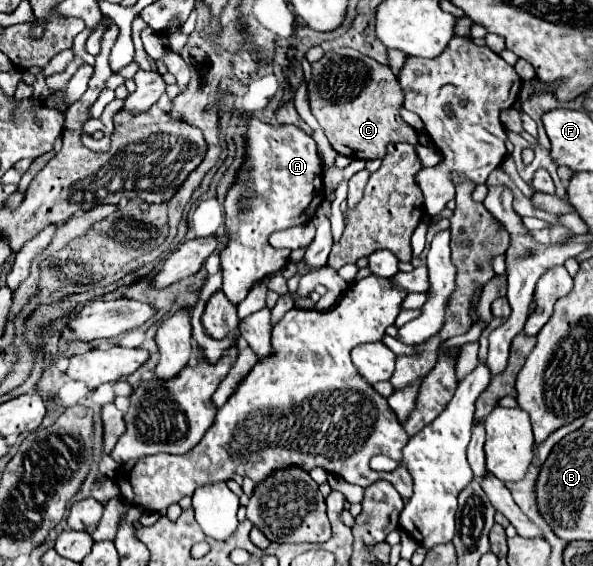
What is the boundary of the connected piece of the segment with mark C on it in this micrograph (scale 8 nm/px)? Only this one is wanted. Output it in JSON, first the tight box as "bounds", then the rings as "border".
{"bounds":[308,47,416,159],"border":[[[336,47],[316,63],[312,63],[312,79],[308,83],[310,111],[318,119],[330,145],[352,159],[382,159],[386,145],[392,141],[416,145],[416,131],[402,121],[398,109],[404,95],[390,67],[380,65],[364,53],[350,47]]]}

